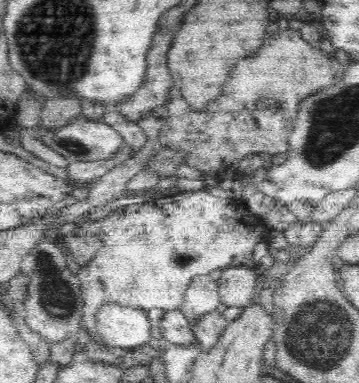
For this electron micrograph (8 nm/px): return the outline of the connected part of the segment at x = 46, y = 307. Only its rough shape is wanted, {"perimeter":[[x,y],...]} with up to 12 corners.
{"perimeter":[[44,240],[20,262],[20,313],[48,344],[81,329],[68,253]]}

